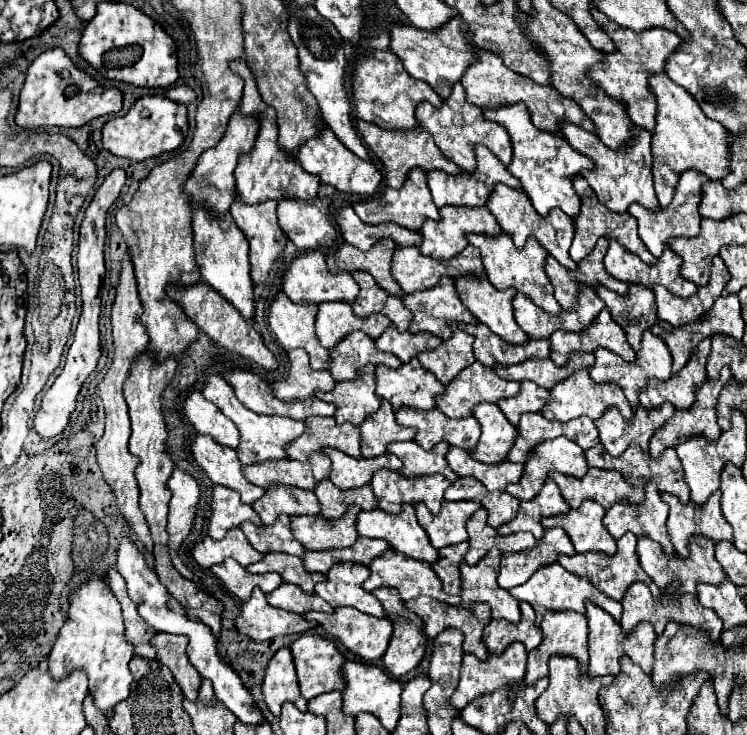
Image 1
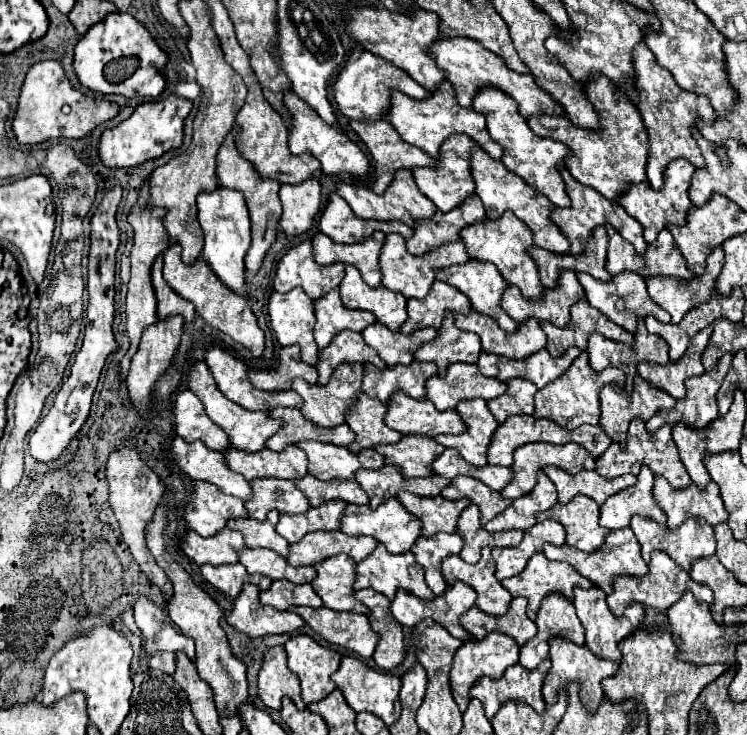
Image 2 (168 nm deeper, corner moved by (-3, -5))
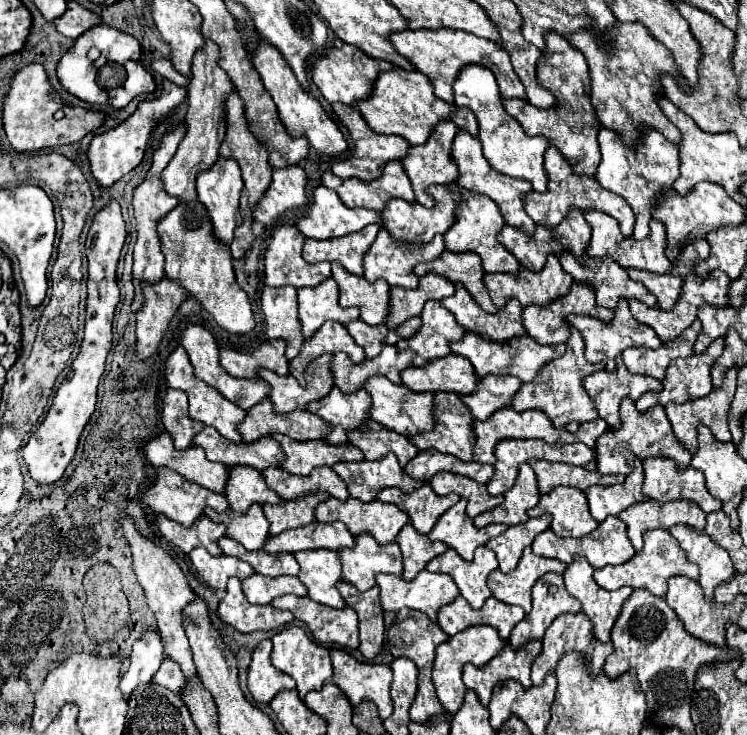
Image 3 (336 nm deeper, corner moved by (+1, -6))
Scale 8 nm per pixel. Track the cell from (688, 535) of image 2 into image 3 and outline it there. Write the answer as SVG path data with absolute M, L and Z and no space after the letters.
M650 499L634 507L628 507L618 517L626 523L628 539L632 541L636 551L642 551L642 537L650 529L670 531L676 525L688 525L694 527L696 531L704 531L706 523L706 513L698 509L696 503L690 501L674 501L674 503L664 503L660 507Z

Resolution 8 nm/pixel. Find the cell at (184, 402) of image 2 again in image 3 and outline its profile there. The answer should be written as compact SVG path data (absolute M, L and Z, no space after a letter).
M168 389L162 401L162 423L174 439L176 449L190 449L194 445L194 435L202 431L204 423L190 419L188 399L180 389Z

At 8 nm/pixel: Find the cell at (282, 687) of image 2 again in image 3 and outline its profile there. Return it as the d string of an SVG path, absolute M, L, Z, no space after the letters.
M262 641L252 653L252 663L248 671L248 691L260 703L270 703L274 695L282 689L296 689L294 679L272 665L270 653L272 641Z

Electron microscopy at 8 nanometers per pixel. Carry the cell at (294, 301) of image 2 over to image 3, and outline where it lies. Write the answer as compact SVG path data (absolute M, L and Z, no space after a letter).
M264 287L262 313L266 319L266 337L286 341L286 357L292 361L302 349L302 323L298 319L298 299L294 287Z

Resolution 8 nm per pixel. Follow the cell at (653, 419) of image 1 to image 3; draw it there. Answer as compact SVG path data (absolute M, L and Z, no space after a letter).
M620 357L614 373L610 371L594 373L586 379L584 387L598 411L598 417L604 419L612 429L618 429L622 425L618 415L618 407L622 399L628 397L632 401L638 401L644 393L662 391L662 383L658 379L630 373Z

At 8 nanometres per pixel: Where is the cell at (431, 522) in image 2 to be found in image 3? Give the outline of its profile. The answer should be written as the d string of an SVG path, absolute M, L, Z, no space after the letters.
M428 483L420 489L416 489L414 493L402 493L396 487L388 487L378 493L378 499L382 499L384 503L394 503L394 505L402 507L402 511L408 513L408 517L418 533L430 533L434 529L436 521L448 511L448 507L452 507L454 503L460 501L460 497L456 493L438 497Z

